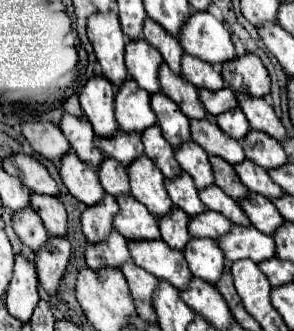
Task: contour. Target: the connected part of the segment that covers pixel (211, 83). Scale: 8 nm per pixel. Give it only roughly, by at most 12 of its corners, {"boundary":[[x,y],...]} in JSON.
{"boundary":[[182,56],[182,76],[196,88],[224,88],[212,64]]}

